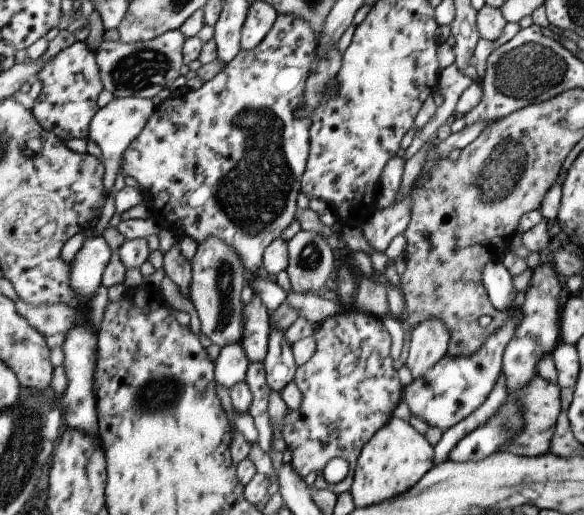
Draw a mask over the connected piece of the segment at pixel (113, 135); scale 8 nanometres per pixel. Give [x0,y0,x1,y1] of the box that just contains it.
[89,96,157,199]

